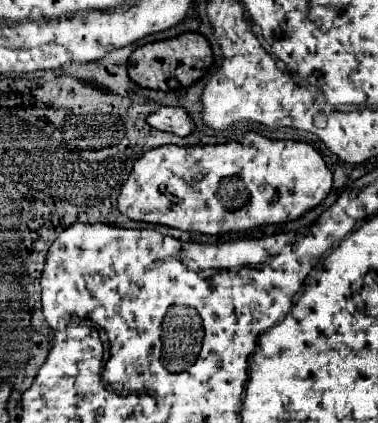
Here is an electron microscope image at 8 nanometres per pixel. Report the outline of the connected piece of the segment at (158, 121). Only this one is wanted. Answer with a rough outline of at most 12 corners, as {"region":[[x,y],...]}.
{"region":[[163,106],[149,114],[157,130],[189,136],[195,124],[185,108]]}

